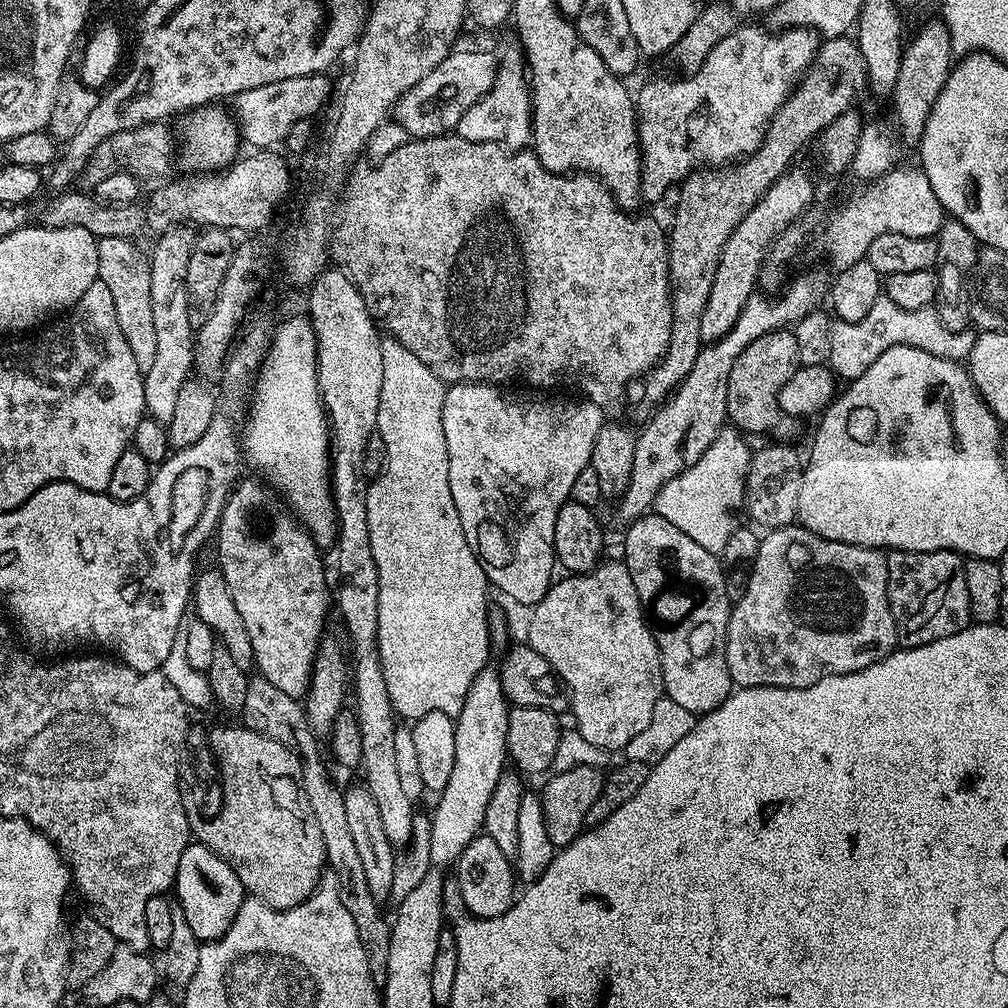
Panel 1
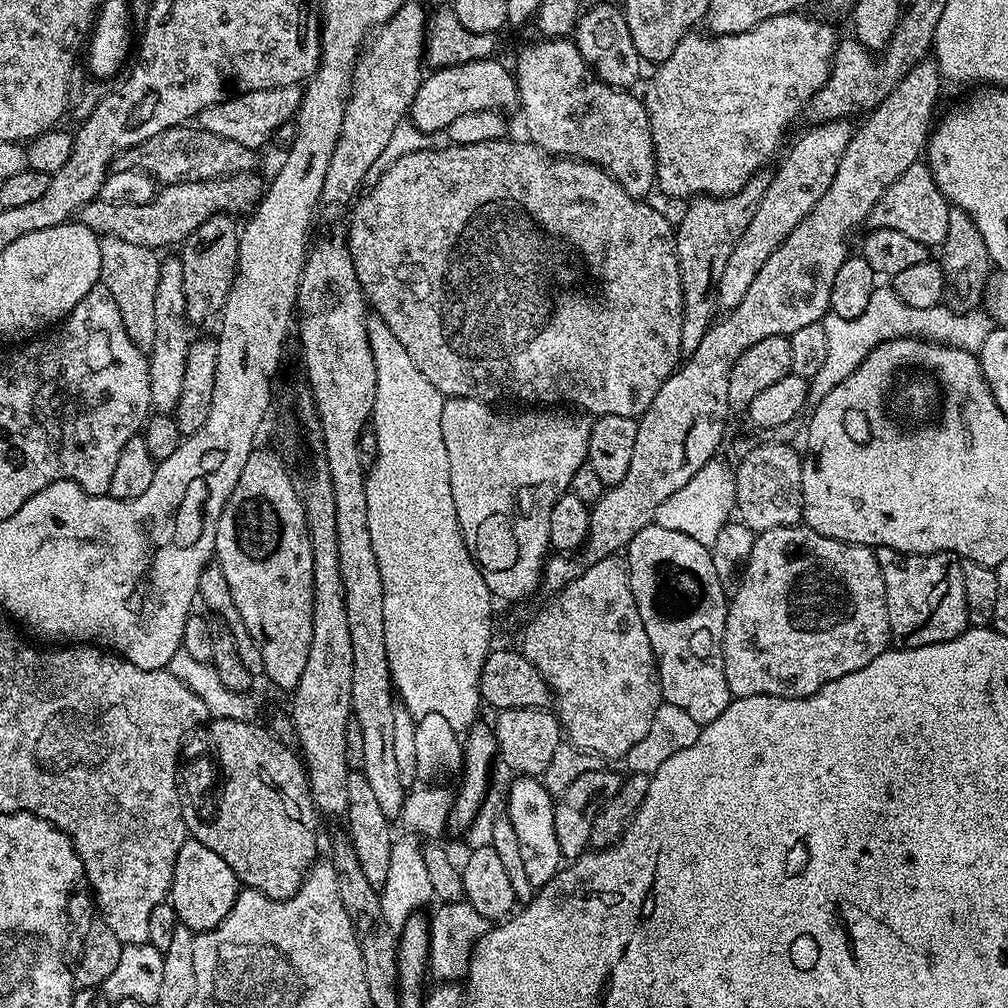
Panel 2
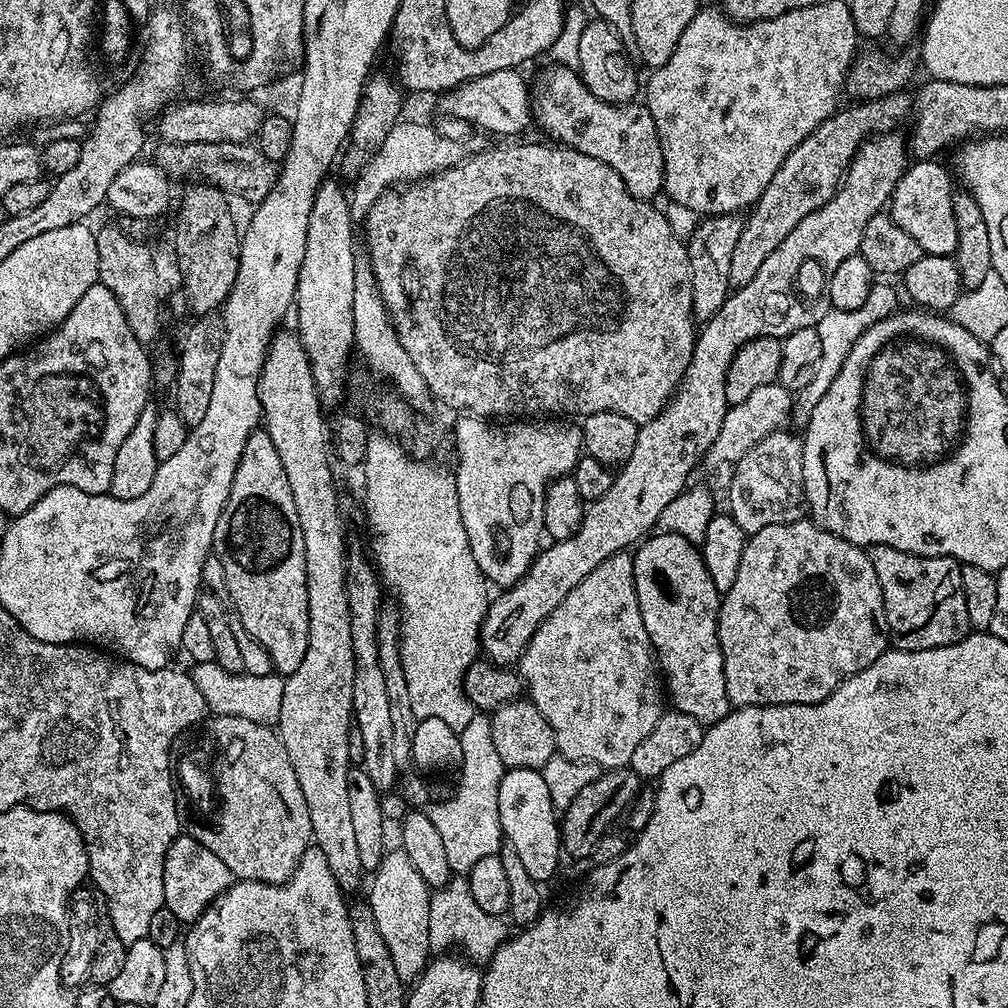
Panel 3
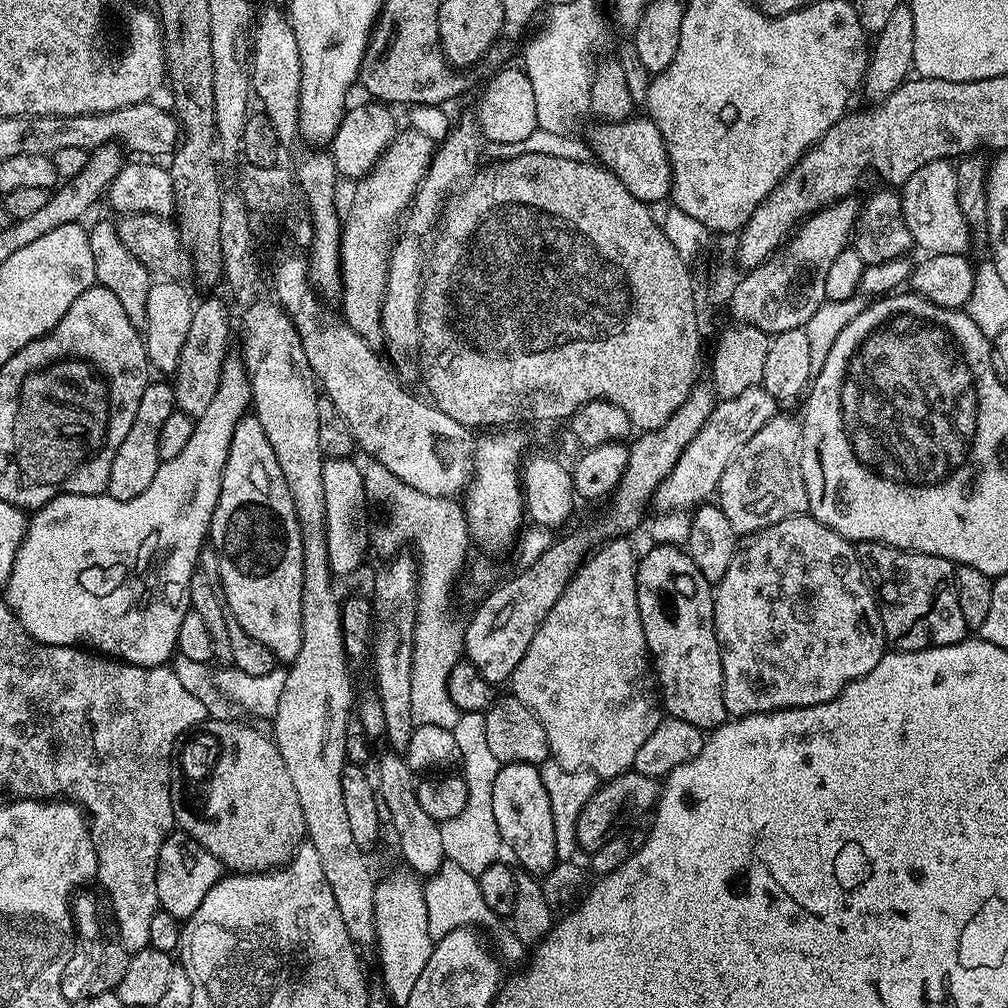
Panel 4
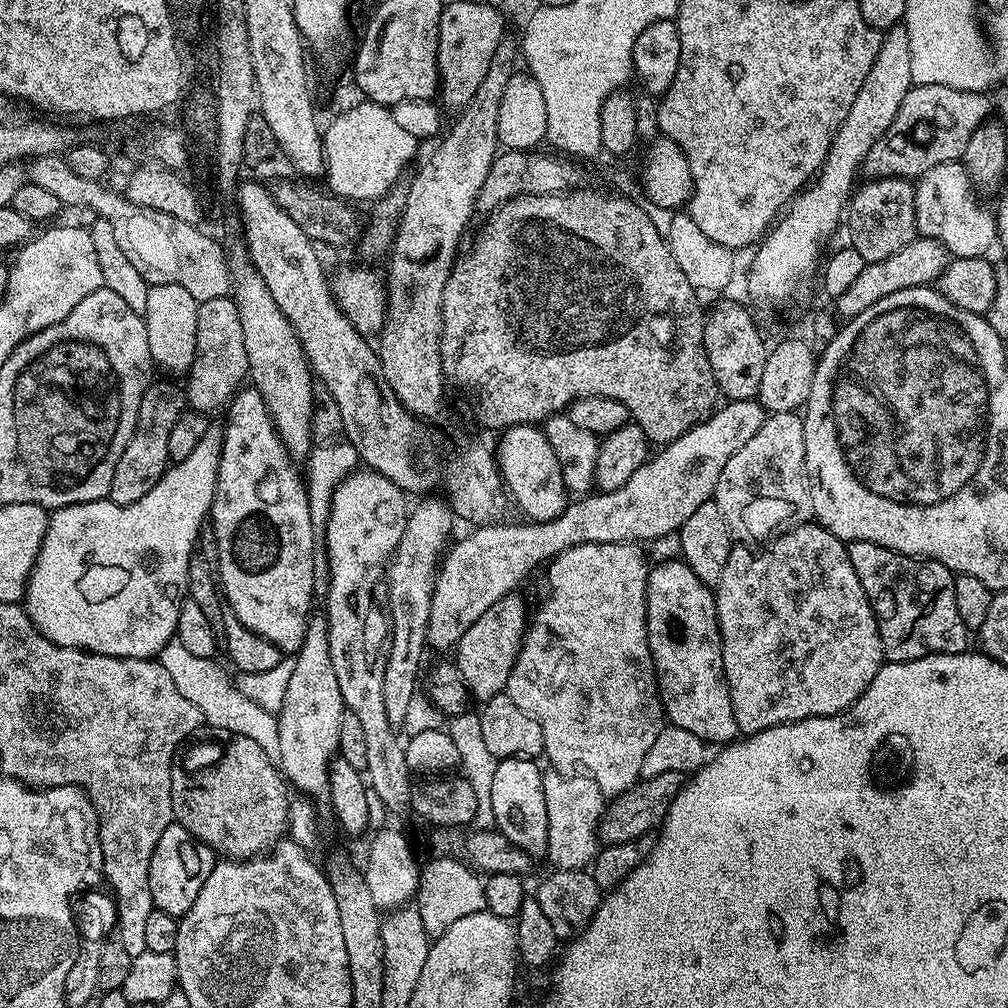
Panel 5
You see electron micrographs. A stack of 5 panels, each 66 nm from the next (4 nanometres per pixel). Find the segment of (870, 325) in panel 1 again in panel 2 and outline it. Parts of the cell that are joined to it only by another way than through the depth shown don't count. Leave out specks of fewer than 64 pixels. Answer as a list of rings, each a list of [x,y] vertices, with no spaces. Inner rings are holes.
[[[878,284],[871,292],[869,305],[858,318],[841,318],[838,314],[829,311],[821,321],[826,331],[826,361],[818,370],[818,374],[809,379],[808,394],[805,403],[815,408],[839,382],[844,381],[858,368],[858,366],[870,354],[870,350],[876,348],[884,341],[896,340],[898,337],[915,336],[927,338],[933,343],[950,345],[954,348],[962,348],[968,352],[979,353],[982,342],[989,337],[996,324],[992,317],[978,308],[968,308],[956,312],[946,304],[919,309],[907,306],[902,302],[897,292],[888,284]]]

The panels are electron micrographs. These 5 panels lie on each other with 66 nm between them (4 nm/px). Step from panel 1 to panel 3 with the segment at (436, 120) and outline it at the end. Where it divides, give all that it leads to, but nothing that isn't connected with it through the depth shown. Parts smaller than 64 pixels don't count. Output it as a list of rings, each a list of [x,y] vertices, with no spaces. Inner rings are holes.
[[[514,68],[494,70],[494,74],[482,74],[473,80],[451,88],[439,97],[440,108],[445,117],[457,116],[467,120],[477,129],[485,128],[488,132],[500,136],[496,138],[516,138],[520,131],[534,120],[530,99],[530,84],[520,77],[521,73]]]

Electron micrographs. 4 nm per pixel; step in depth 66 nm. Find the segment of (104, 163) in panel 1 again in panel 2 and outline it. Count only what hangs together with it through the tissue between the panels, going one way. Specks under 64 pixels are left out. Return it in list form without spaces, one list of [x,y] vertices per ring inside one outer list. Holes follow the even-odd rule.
[[[181,126],[162,130],[162,134],[154,134],[154,138],[146,138],[146,142],[139,144],[137,148],[128,148],[112,161],[110,168],[112,172],[144,172],[161,185],[181,184],[199,180],[218,180],[221,176],[233,176],[239,172],[256,172],[258,168],[256,156],[258,156],[257,149],[242,146],[242,142],[234,142],[230,138],[222,138],[218,134],[210,134],[199,126]]]

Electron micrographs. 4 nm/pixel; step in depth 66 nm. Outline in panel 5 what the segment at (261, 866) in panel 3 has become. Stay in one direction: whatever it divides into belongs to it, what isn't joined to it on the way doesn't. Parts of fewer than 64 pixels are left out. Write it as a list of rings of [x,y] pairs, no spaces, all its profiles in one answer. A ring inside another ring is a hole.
[[[239,736],[236,740],[232,740],[232,748],[228,748],[228,756],[224,756],[224,764],[220,764],[220,768],[216,768],[216,772],[208,772],[204,776],[196,776],[196,780],[187,780],[180,777],[179,774],[172,774],[170,782],[170,794],[172,795],[172,814],[175,823],[181,824],[186,830],[190,830],[190,834],[195,840],[201,840],[206,846],[210,846],[221,857],[229,860],[251,860],[253,856],[259,856],[274,847],[279,840],[285,839],[288,832],[288,805],[290,803],[289,785],[286,783],[279,767],[274,763],[273,757],[266,754],[266,750],[262,750],[262,746],[258,746],[258,742],[254,742],[254,738],[246,738]]]

